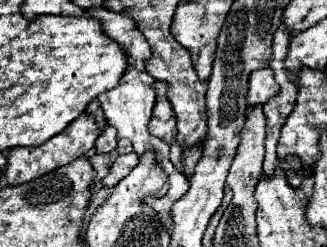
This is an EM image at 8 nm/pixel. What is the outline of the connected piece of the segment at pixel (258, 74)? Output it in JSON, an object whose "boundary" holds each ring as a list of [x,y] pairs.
{"boundary":[[[258,69],[250,75],[250,91],[248,91],[248,105],[258,107],[268,103],[274,95],[280,93],[280,85],[274,79],[272,69]]]}

